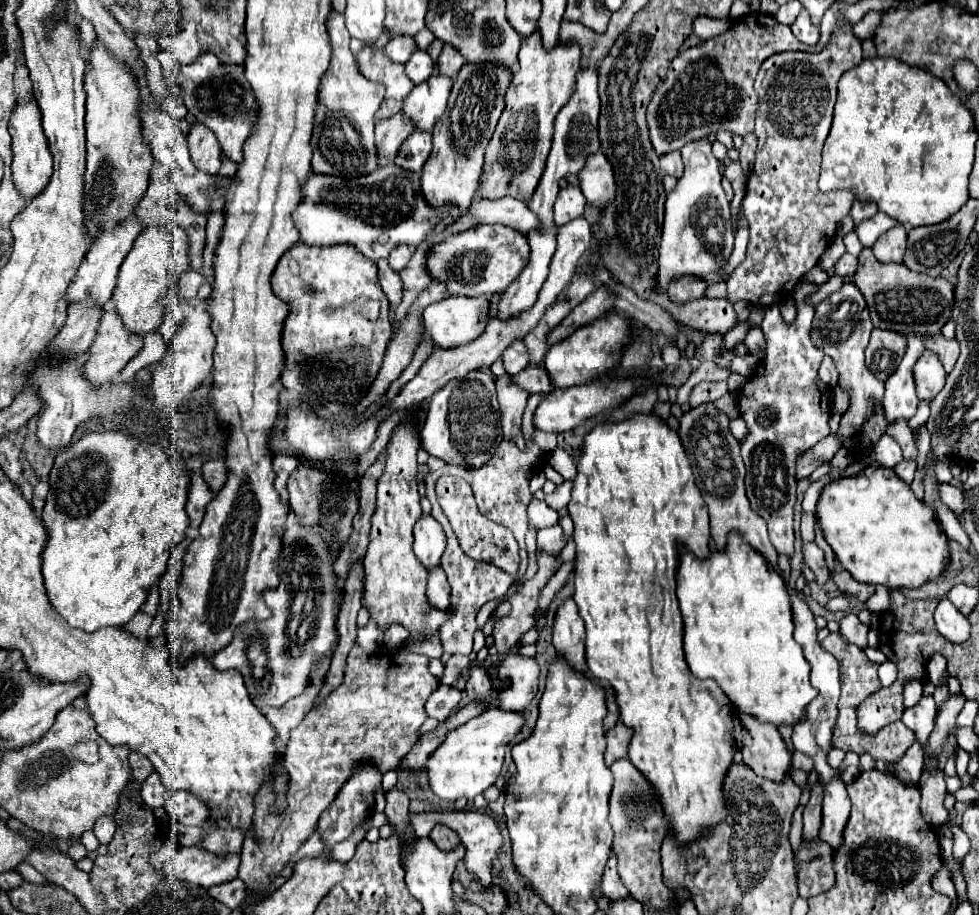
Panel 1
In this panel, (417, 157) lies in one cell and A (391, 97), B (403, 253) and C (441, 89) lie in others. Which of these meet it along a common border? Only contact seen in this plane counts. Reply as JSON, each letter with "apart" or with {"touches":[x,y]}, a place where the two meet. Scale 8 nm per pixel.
{"A":"apart","B":"apart","C":{"touches":[422,130]}}

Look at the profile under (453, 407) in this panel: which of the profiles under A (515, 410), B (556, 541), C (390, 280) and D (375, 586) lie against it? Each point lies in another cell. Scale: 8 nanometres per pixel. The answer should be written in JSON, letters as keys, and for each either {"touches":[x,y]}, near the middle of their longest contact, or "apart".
{"A":{"touches":[499,409]},"B":"apart","C":"apart","D":{"touches":[419,438]}}

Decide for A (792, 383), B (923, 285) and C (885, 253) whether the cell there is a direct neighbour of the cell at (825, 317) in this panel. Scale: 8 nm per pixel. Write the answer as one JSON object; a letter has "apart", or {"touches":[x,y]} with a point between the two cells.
{"A":{"touches":[811,337]},"B":{"touches":[864,299]},"C":"apart"}

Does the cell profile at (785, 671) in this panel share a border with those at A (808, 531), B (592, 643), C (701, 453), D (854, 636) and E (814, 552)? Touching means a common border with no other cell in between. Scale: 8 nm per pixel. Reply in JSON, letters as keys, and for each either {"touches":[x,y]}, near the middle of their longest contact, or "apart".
{"A":"apart","B":{"touches":[679,607]},"C":{"touches":[748,543]},"D":"apart","E":"apart"}

